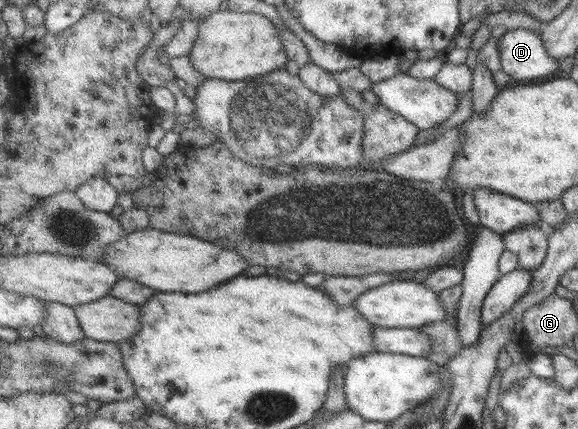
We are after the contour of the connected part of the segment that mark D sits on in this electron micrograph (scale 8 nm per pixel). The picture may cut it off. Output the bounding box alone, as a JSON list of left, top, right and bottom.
[496,29,559,79]

